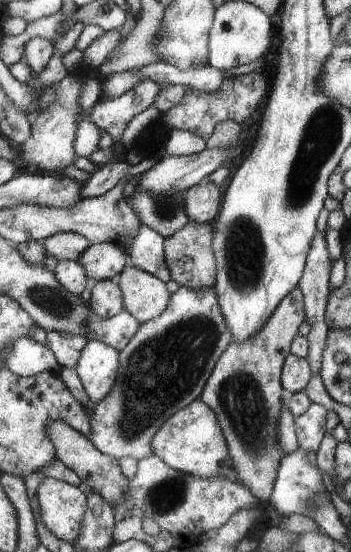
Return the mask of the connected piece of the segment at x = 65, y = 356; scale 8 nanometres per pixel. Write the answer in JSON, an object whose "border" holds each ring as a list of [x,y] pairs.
{"border":[[[48,331],[47,346],[53,350],[59,364],[65,368],[76,370],[84,346],[89,342],[85,335],[71,335],[59,331]]]}

